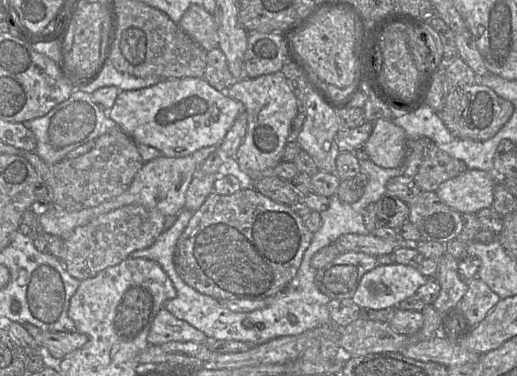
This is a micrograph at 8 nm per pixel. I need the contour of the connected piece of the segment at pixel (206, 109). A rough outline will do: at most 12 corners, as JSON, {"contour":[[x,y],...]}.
{"contour":[[204,78],[120,91],[108,117],[166,157],[219,145],[244,105]]}

